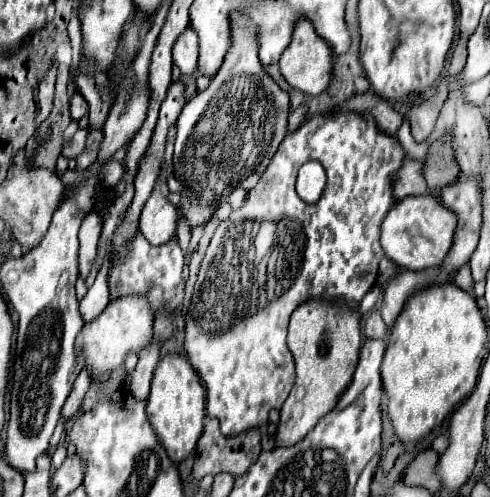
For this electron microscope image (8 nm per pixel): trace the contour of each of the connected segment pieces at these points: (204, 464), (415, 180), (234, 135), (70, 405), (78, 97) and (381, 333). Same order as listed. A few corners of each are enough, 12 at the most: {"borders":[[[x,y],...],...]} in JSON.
{"borders":[[[208,418],[194,454],[194,480],[244,474],[260,456],[260,430],[224,438]],[[404,160],[394,174],[394,198],[430,194],[422,162]],[[256,26],[176,124],[180,218],[206,224],[254,188],[286,136],[290,96]],[[88,370],[78,374],[62,416],[72,418],[78,412],[92,380]],[[76,92],[70,102],[70,114],[80,120],[88,112],[88,102]],[[378,310],[364,320],[366,338],[384,338],[384,326]]]}

